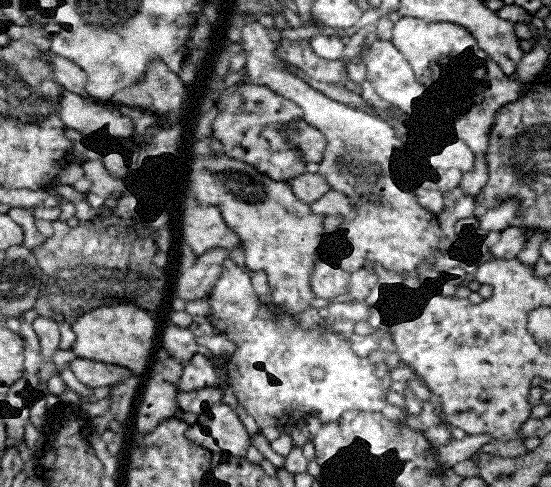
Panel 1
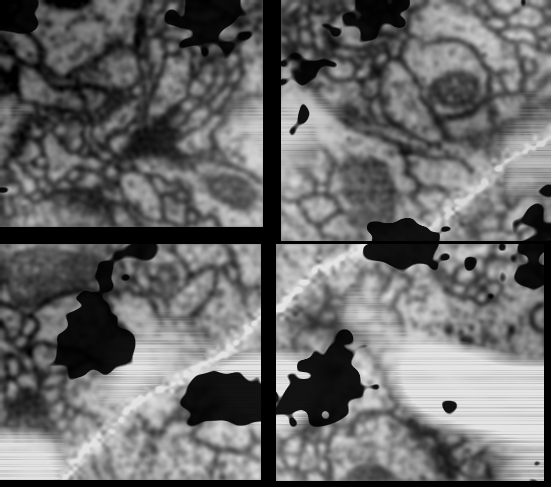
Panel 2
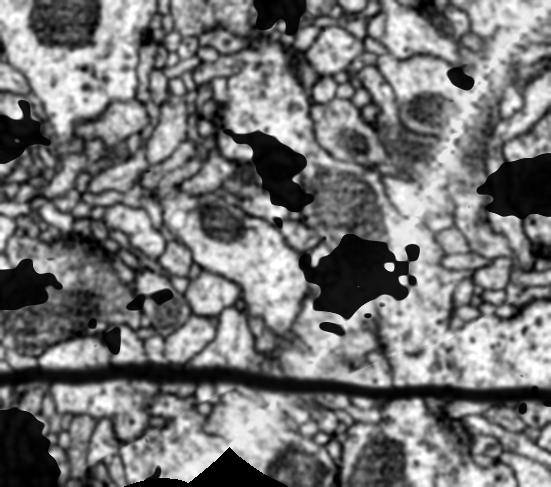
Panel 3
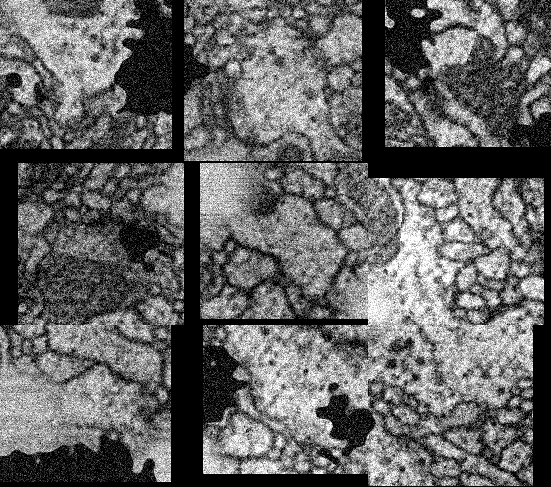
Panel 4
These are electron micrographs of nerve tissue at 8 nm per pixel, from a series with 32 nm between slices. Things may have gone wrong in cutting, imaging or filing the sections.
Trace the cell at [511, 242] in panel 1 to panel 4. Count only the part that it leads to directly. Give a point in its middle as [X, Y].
[493, 266]

